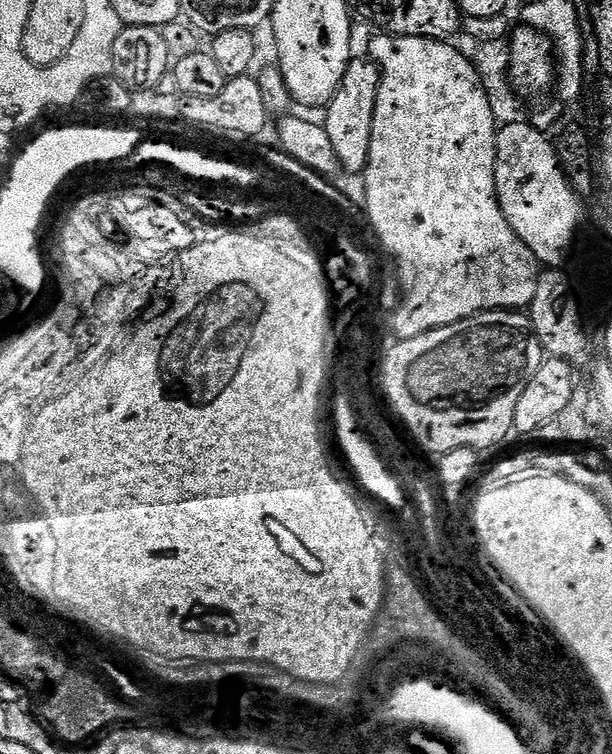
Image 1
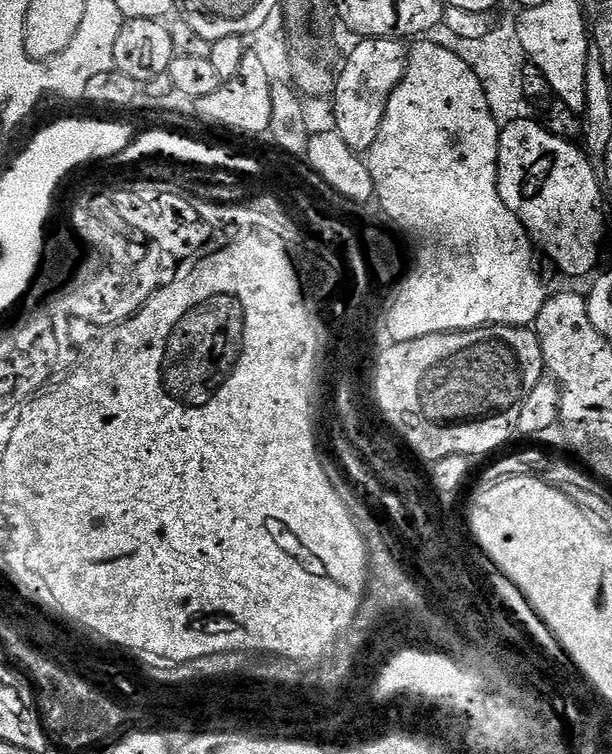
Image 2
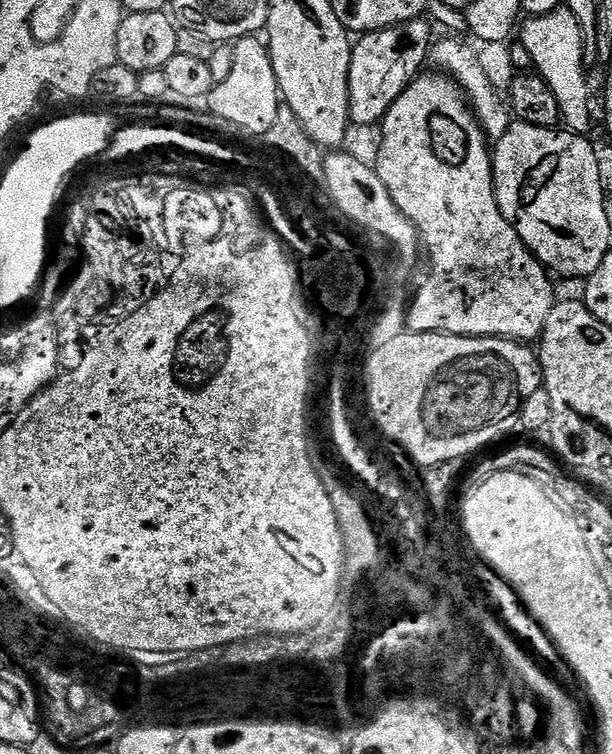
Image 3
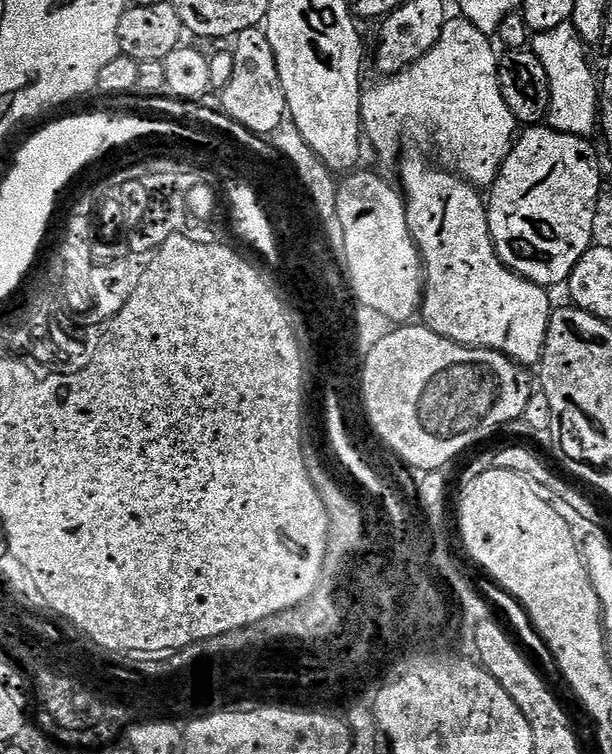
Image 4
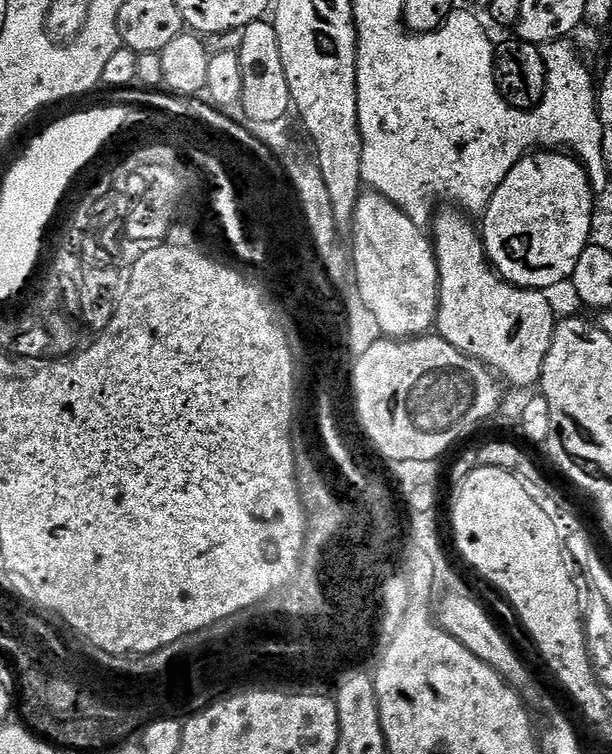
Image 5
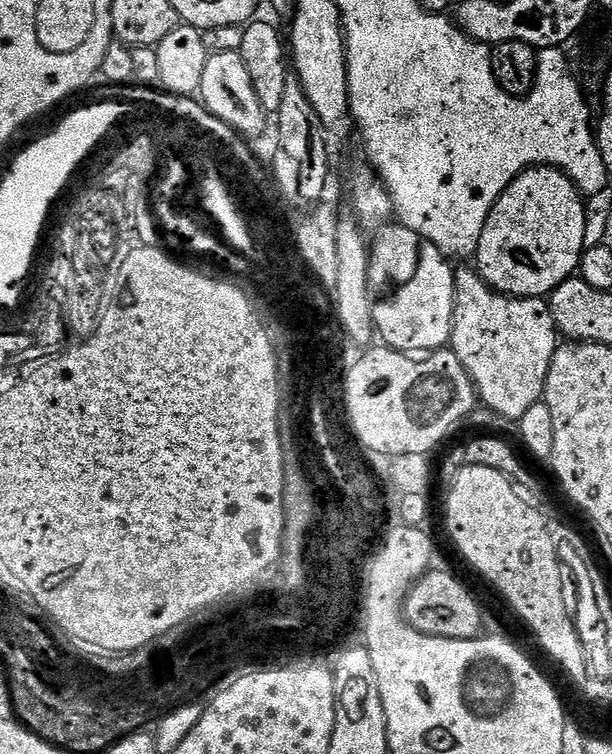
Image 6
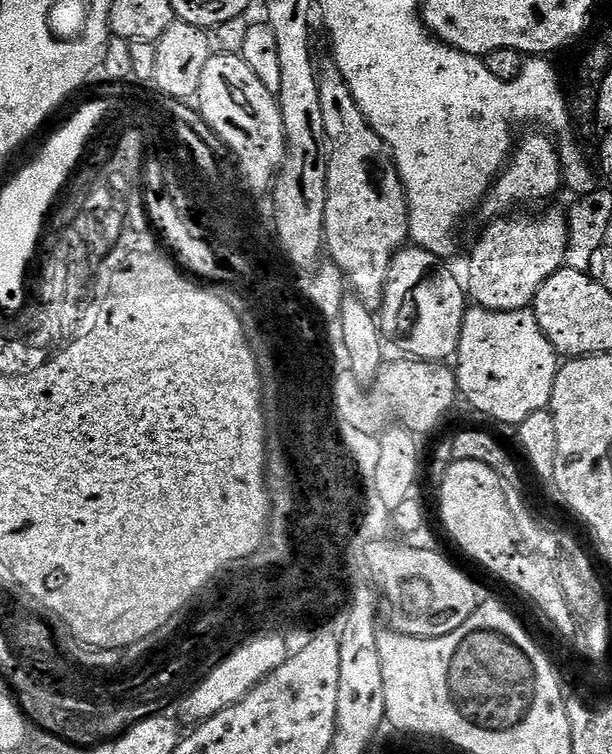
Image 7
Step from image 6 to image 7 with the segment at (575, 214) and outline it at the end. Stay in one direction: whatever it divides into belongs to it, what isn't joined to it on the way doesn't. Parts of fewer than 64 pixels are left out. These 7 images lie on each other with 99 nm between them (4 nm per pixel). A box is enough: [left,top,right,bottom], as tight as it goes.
[466,211,568,312]

